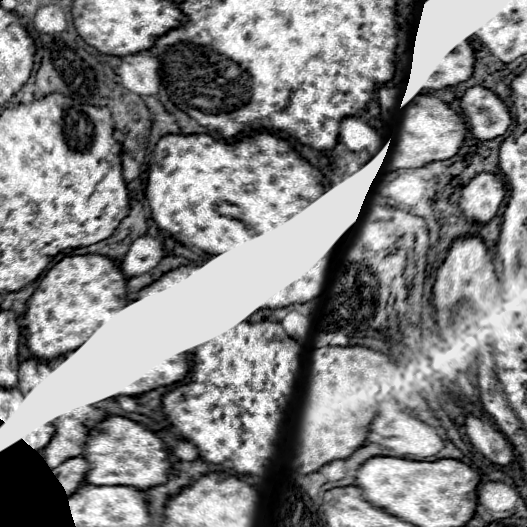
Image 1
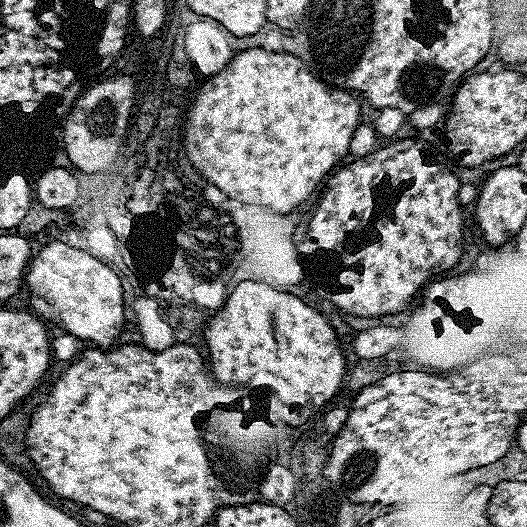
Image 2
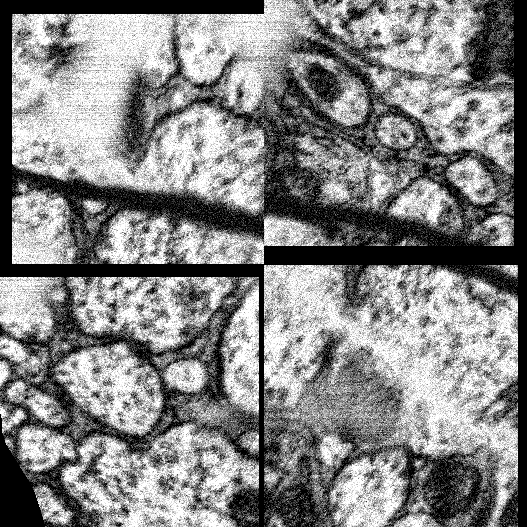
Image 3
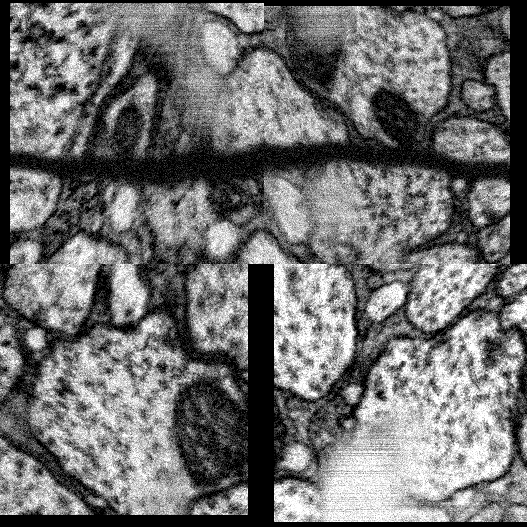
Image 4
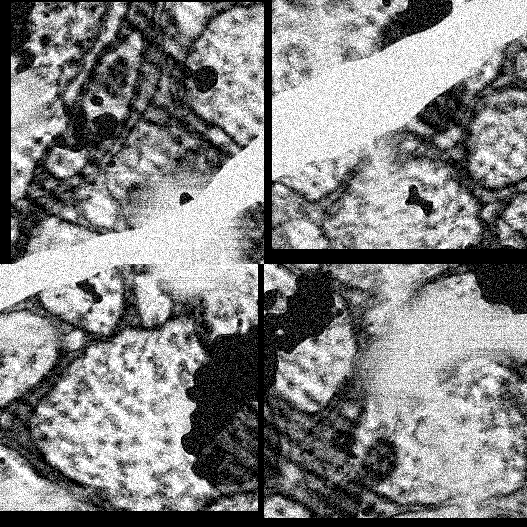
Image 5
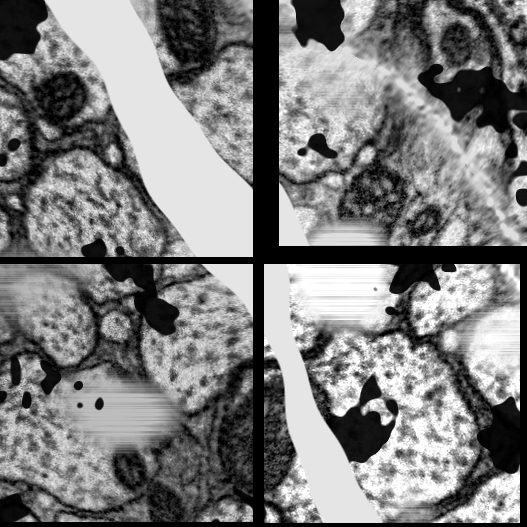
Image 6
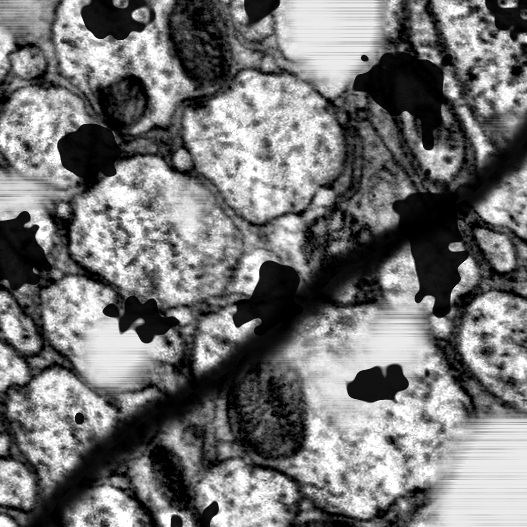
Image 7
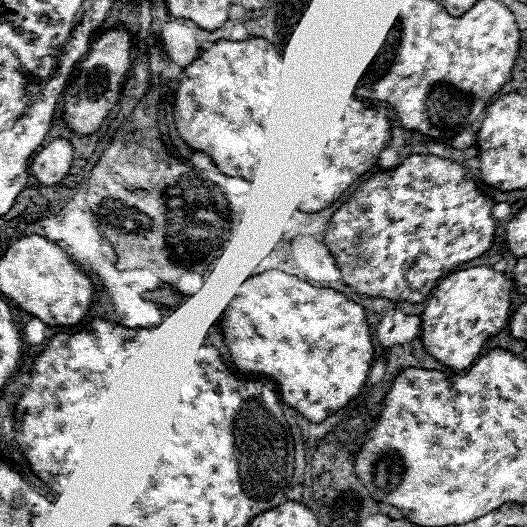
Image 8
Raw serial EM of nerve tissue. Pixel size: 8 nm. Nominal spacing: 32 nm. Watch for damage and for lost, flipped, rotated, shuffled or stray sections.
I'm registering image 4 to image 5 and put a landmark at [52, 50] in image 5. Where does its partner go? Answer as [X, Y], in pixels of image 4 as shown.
[46, 100]

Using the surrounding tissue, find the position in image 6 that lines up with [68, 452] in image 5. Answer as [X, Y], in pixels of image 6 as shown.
[439, 474]

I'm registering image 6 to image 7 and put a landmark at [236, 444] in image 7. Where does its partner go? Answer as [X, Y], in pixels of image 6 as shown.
[226, 483]

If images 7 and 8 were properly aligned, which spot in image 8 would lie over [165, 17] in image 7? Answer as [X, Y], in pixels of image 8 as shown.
[405, 24]

